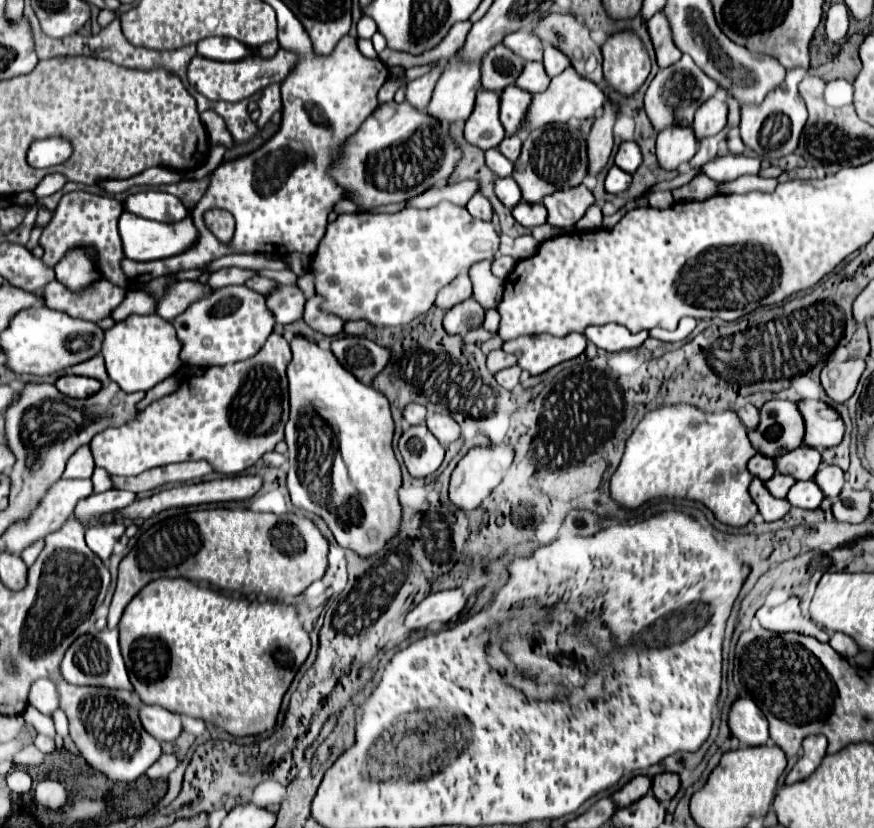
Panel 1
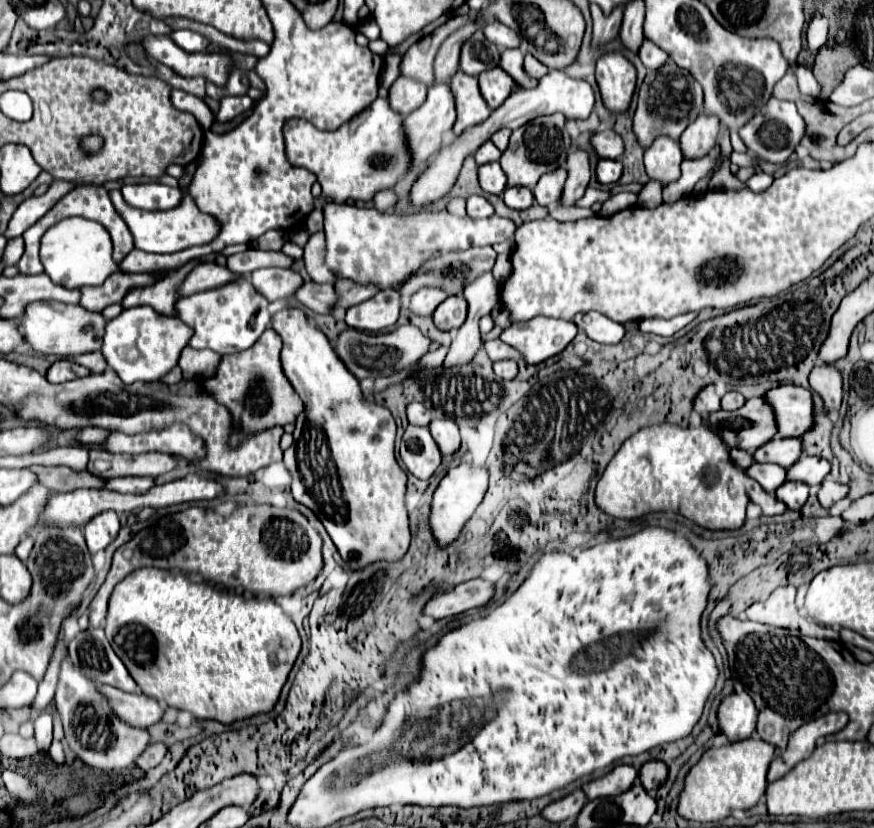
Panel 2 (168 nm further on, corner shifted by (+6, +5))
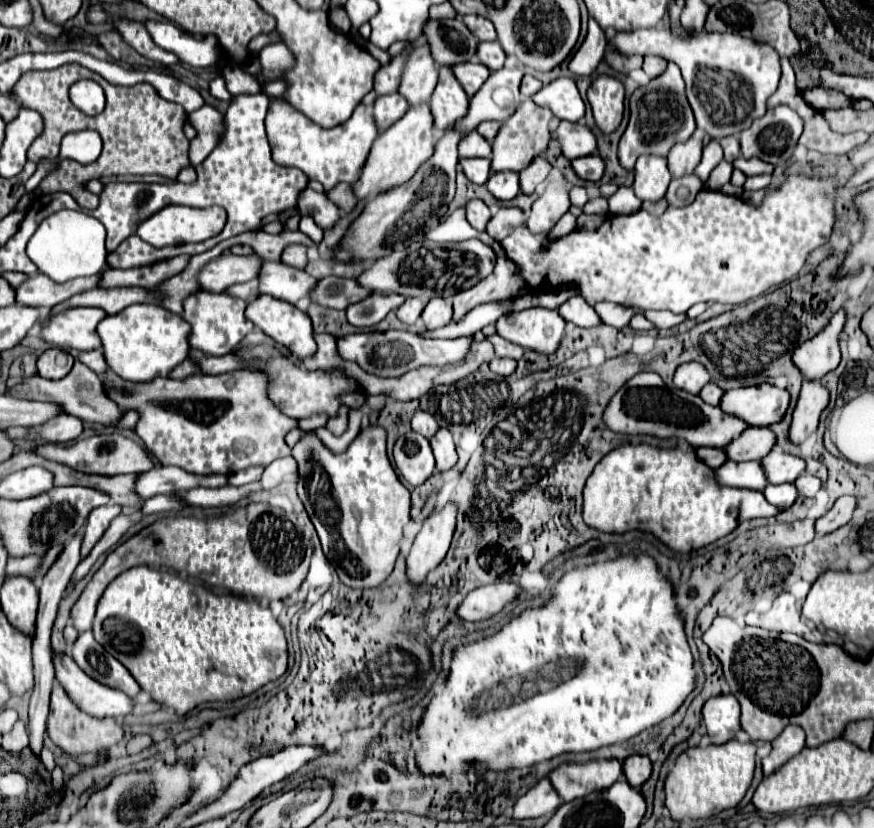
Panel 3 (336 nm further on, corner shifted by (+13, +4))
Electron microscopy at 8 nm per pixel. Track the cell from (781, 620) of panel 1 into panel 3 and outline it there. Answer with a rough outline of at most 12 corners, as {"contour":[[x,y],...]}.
{"contour":[[792,594],[778,596],[764,614],[750,612],[746,624],[804,636]]}

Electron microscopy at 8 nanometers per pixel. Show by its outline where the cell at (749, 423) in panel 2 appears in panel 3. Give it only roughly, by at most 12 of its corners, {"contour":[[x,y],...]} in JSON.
{"contour":[[638,372],[610,398],[612,432],[724,448],[748,426]]}

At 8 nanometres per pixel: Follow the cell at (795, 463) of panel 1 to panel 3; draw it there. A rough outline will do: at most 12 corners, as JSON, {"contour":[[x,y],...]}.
{"contour":[[748,426],[726,448],[734,462],[760,460],[776,438],[766,426]]}

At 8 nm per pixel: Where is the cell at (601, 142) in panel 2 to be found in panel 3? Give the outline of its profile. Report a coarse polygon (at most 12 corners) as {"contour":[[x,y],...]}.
{"contour":[[562,120],[552,136],[568,160],[596,150],[584,122]]}

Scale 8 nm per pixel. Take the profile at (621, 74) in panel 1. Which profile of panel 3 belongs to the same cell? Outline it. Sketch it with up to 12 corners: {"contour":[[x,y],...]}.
{"contour":[[598,76],[588,88],[596,126],[610,134],[624,114],[620,80]]}

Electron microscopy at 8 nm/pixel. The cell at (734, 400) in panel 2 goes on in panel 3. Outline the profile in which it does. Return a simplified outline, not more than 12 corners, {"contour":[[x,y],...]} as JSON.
{"contour":[[714,382],[700,390],[698,396],[706,404],[718,406],[722,398],[720,390]]}

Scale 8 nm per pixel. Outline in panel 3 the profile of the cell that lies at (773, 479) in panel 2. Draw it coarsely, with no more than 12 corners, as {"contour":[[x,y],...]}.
{"contour":[[730,462],[714,470],[718,484],[764,490],[758,462]]}

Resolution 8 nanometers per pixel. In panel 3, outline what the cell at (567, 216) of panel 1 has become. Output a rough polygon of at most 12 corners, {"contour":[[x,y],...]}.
{"contour":[[536,156],[518,176],[520,190],[532,194],[550,172],[550,162]]}

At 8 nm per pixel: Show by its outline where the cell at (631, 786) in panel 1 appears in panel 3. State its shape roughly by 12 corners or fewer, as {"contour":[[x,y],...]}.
{"contour":[[618,760],[562,764],[548,778],[564,802],[610,788]]}

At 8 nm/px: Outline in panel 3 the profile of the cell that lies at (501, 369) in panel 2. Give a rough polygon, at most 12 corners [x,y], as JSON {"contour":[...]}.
{"contour":[[512,358],[490,360],[490,370],[510,376],[518,362]]}

